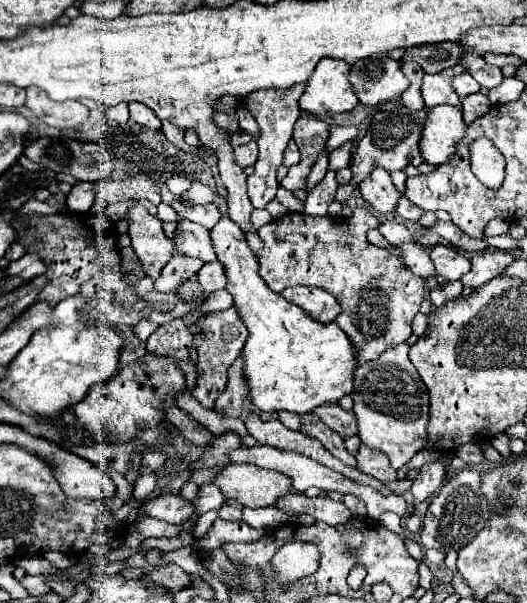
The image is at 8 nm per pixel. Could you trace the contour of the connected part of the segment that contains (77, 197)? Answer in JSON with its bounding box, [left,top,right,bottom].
[66,182,94,212]

